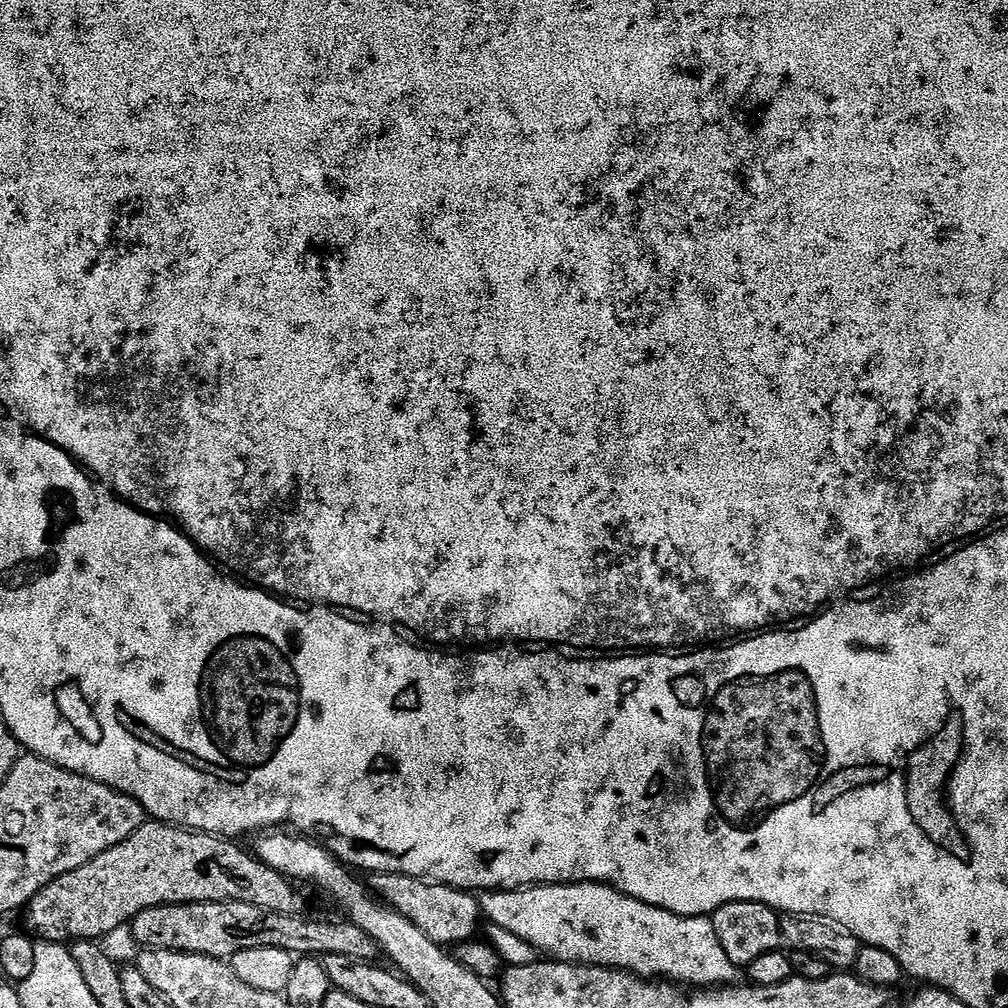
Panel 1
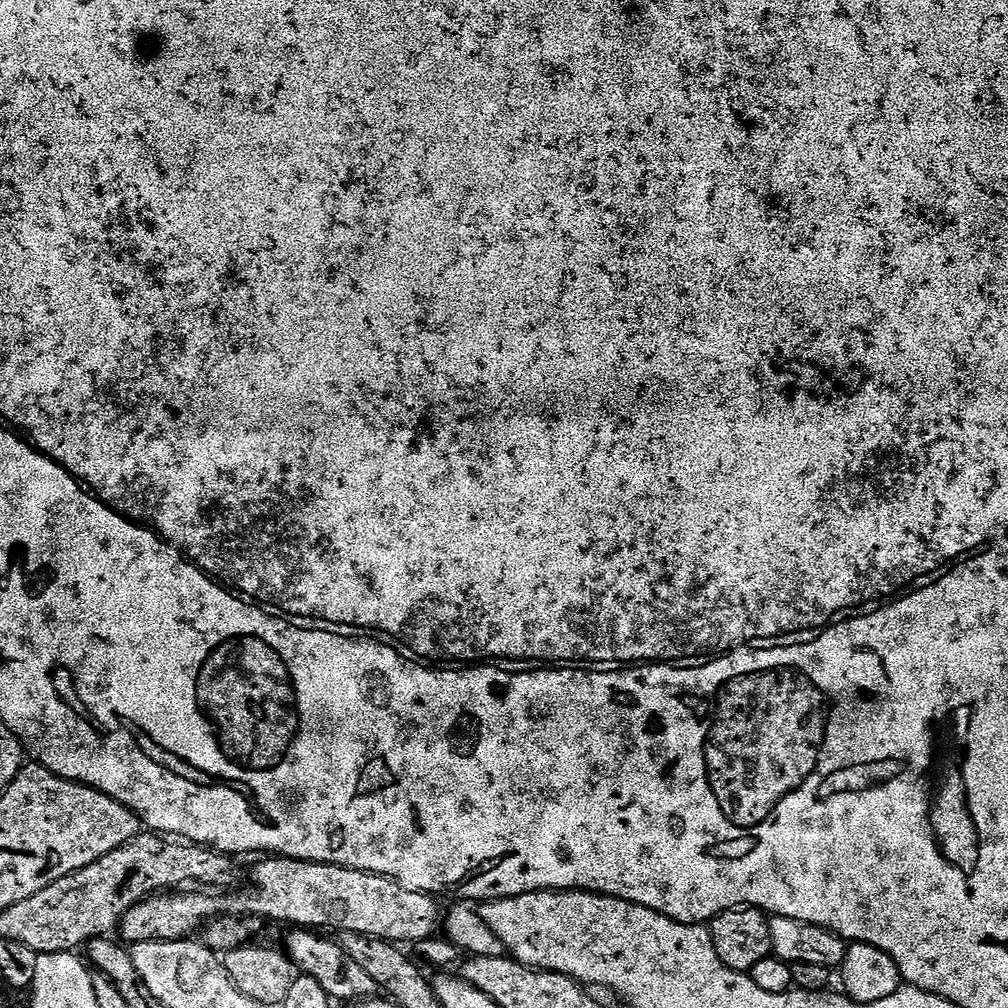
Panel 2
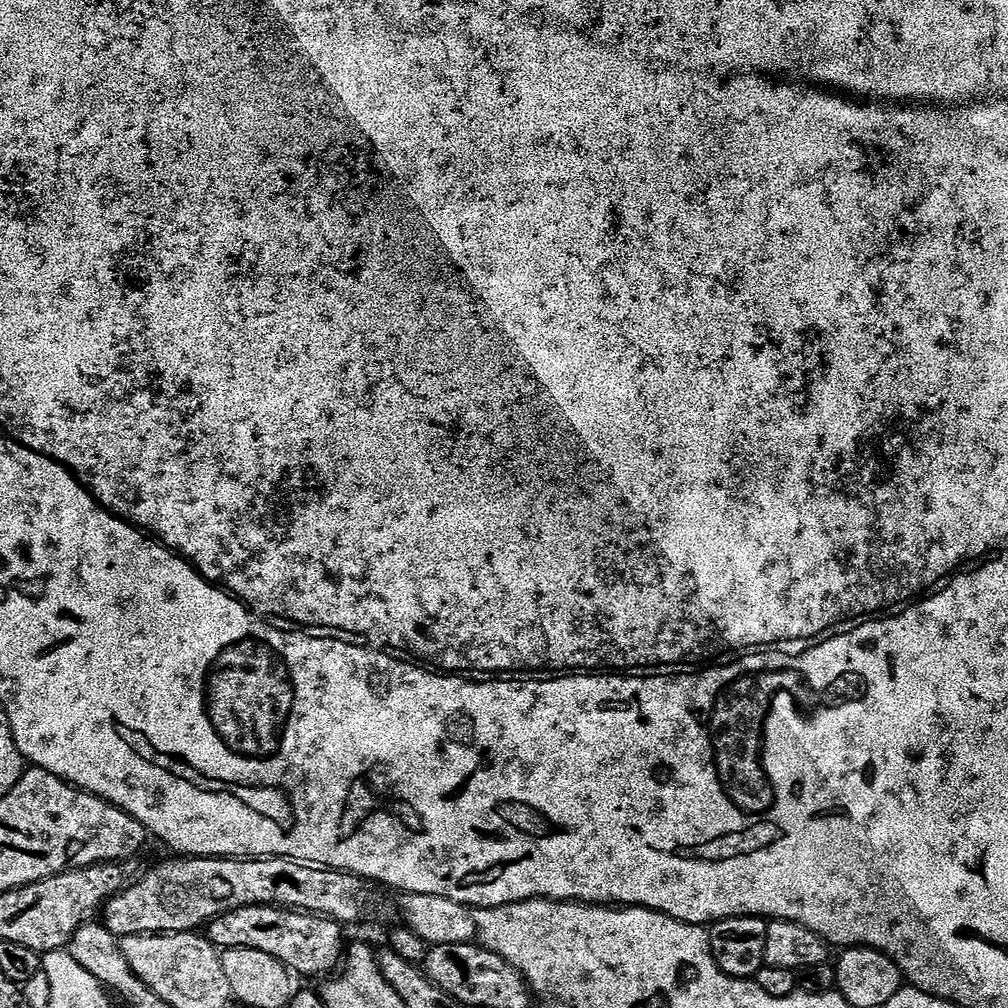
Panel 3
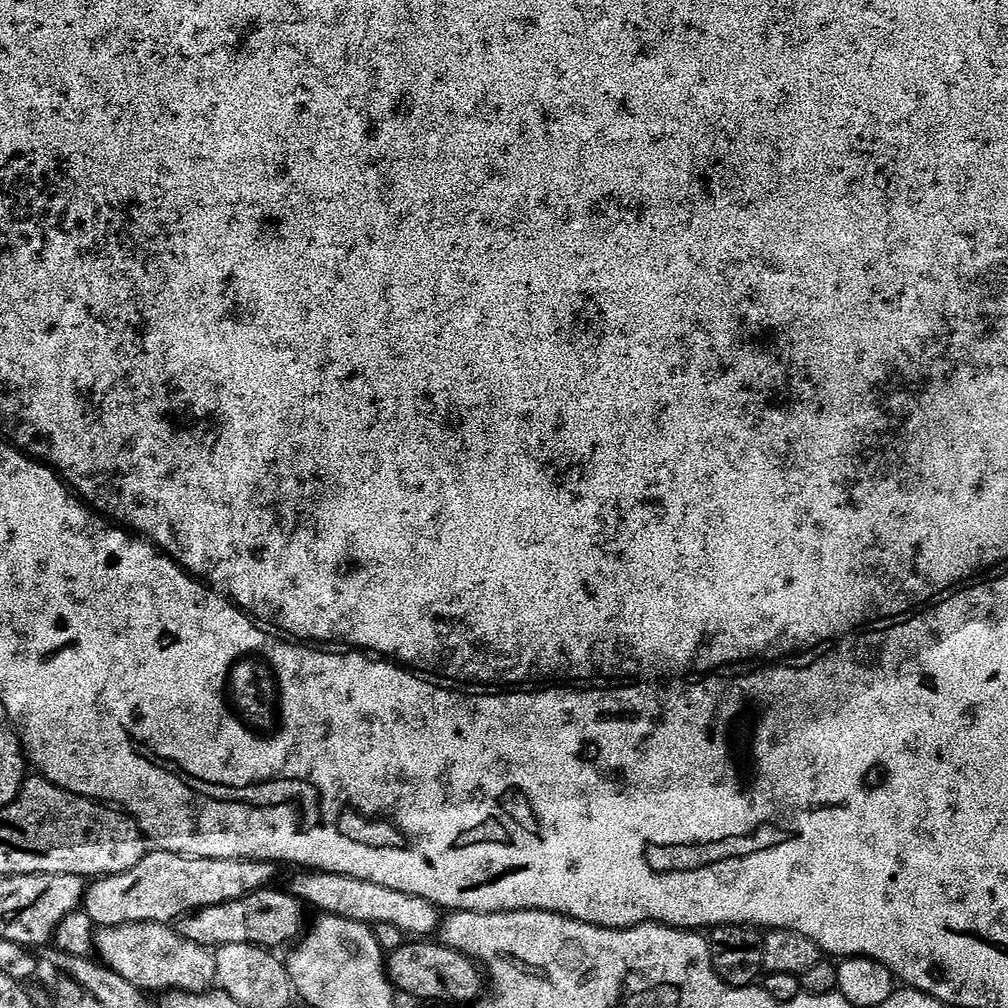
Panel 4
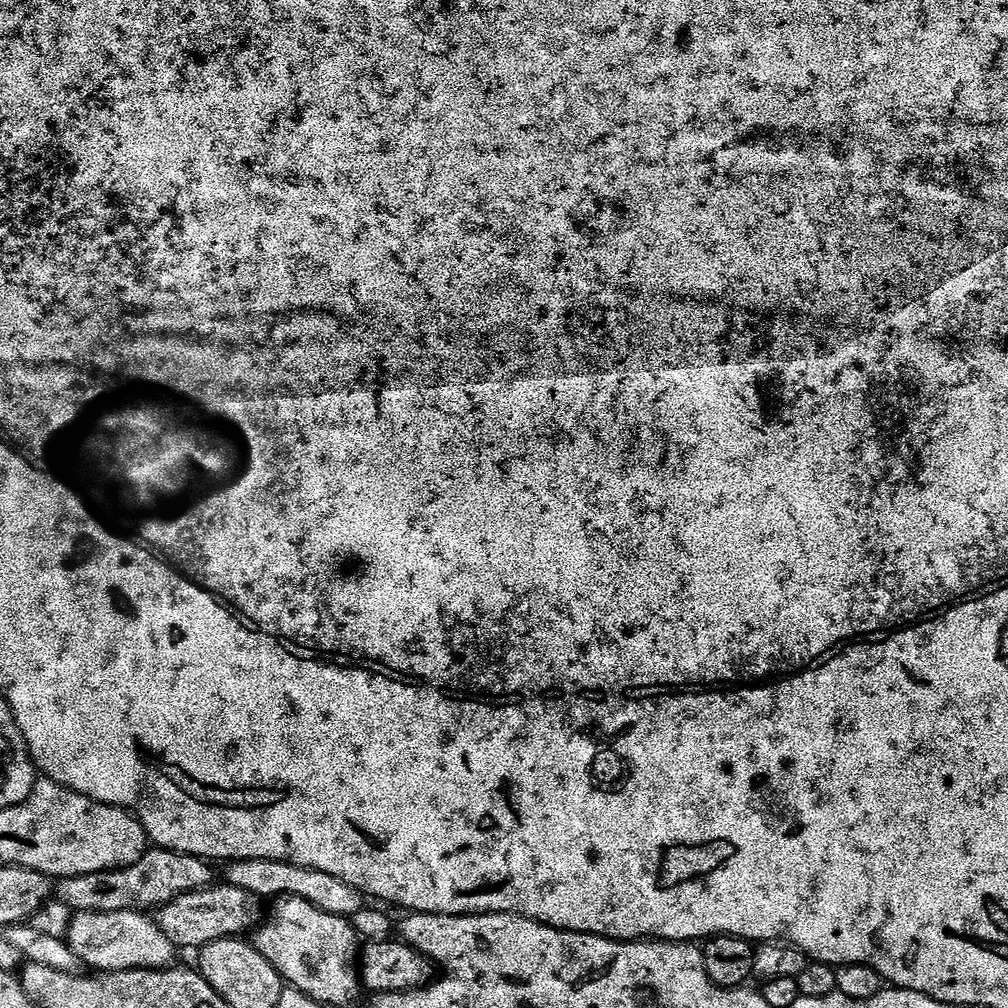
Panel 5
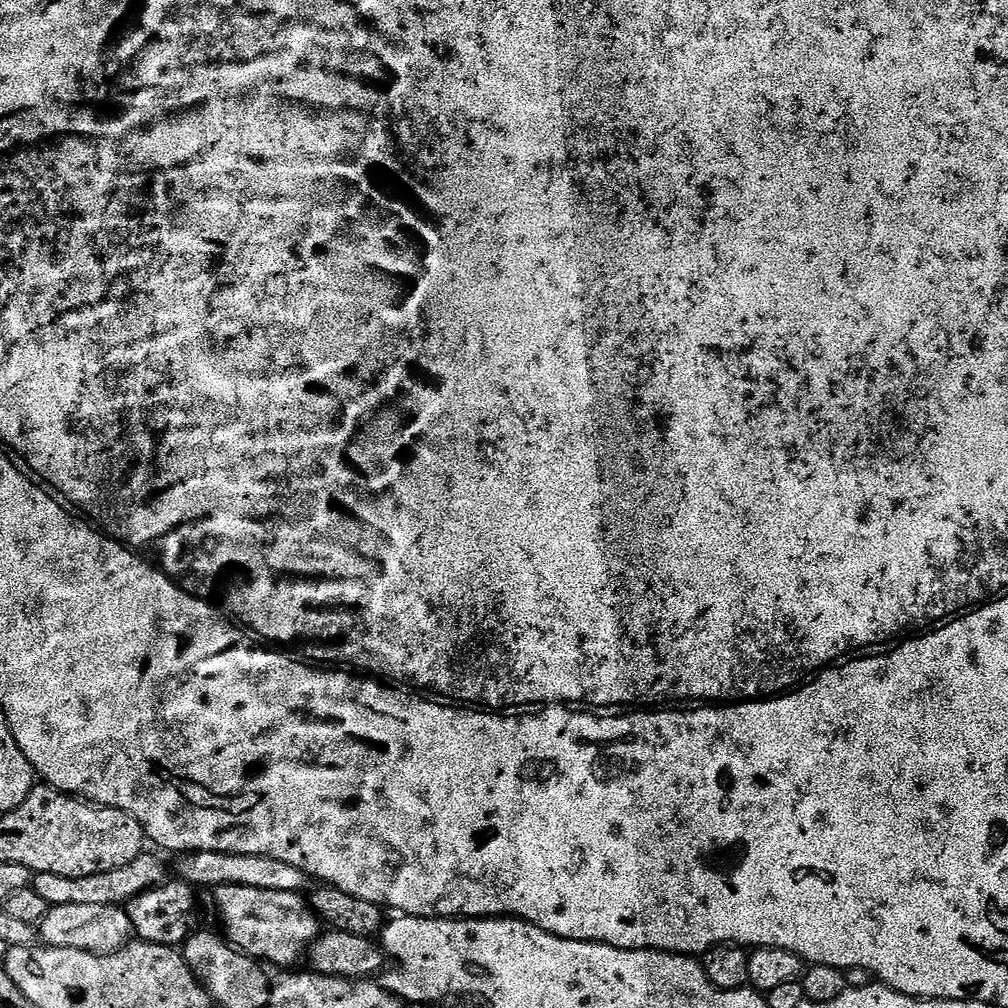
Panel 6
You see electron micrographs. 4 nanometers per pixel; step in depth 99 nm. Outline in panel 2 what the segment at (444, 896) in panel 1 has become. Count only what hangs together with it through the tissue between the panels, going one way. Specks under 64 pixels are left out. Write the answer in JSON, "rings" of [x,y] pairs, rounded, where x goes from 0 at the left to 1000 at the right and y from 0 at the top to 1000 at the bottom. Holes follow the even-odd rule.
{"rings":[[[271,848],[269,851],[258,851],[250,861],[250,878],[235,880],[219,887],[214,883],[168,883],[156,885],[137,895],[119,913],[118,928],[126,934],[131,929],[148,929],[150,933],[182,933],[189,930],[190,925],[201,922],[211,911],[219,907],[241,907],[257,909],[264,915],[276,913],[285,919],[325,923],[333,921],[334,926],[350,925],[367,927],[390,935],[400,935],[404,929],[413,929],[416,933],[428,933],[438,924],[438,901],[433,898],[434,890],[424,885],[407,883],[394,873],[385,869],[376,869],[370,865],[360,865],[350,861],[340,861],[334,857],[316,857],[307,853],[293,853],[287,849]]]}

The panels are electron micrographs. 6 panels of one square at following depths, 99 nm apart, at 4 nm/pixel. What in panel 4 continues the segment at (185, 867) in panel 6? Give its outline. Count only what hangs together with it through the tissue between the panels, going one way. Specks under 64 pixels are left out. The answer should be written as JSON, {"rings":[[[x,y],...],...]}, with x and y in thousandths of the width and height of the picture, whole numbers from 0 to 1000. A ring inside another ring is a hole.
{"rings":[[[298,863],[290,873],[289,888],[307,902],[314,901],[314,906],[322,909],[343,911],[347,915],[359,915],[366,919],[386,917],[395,919],[405,931],[425,931],[436,922],[438,916],[438,902],[423,891],[411,887],[399,887],[399,883],[386,883],[384,879],[375,879],[355,871],[339,867],[327,867],[313,863]]]}

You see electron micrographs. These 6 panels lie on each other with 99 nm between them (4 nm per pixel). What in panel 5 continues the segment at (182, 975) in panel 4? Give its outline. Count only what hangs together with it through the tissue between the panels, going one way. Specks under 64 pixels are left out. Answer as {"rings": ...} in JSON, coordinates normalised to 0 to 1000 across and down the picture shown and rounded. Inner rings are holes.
{"rings":[[[142,904],[77,905],[69,915],[66,930],[69,942],[77,946],[84,961],[124,964],[138,960],[169,960],[176,955],[177,941],[161,927],[154,912]]]}

